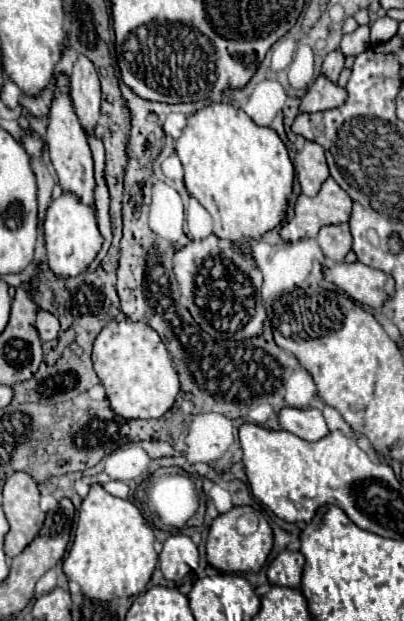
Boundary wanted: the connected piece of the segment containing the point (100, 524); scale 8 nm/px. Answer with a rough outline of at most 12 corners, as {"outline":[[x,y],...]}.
{"outline":[[92,484],[64,574],[84,596],[138,596],[158,564],[136,504]]}

